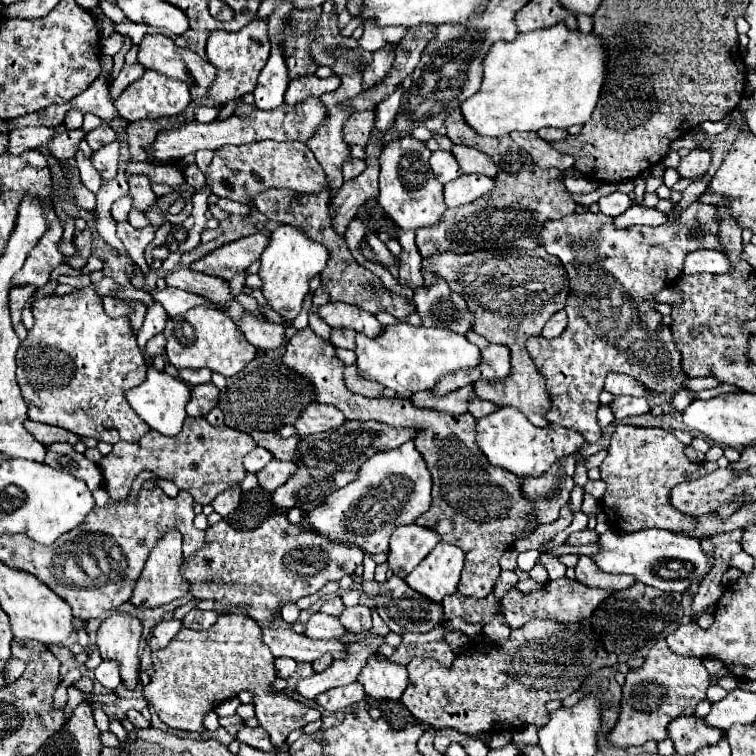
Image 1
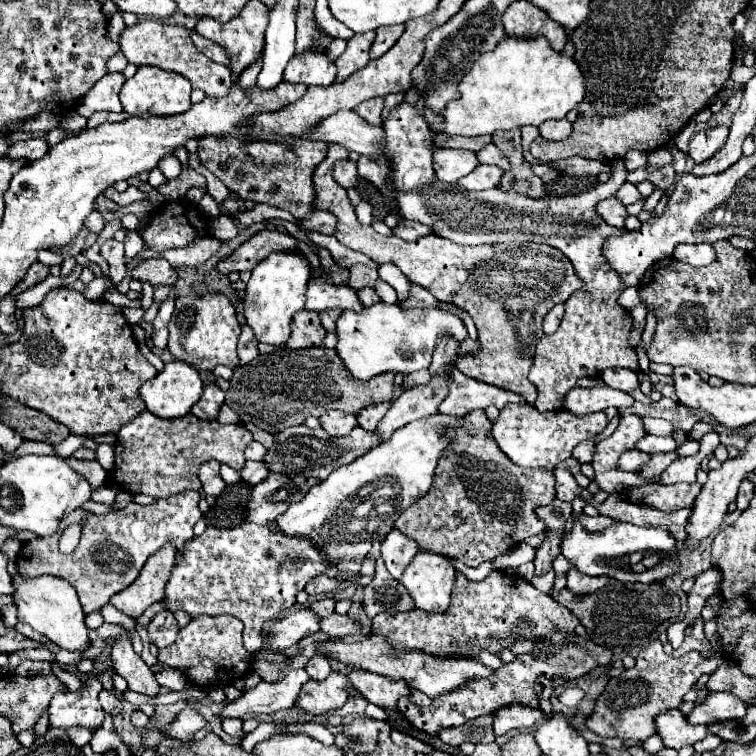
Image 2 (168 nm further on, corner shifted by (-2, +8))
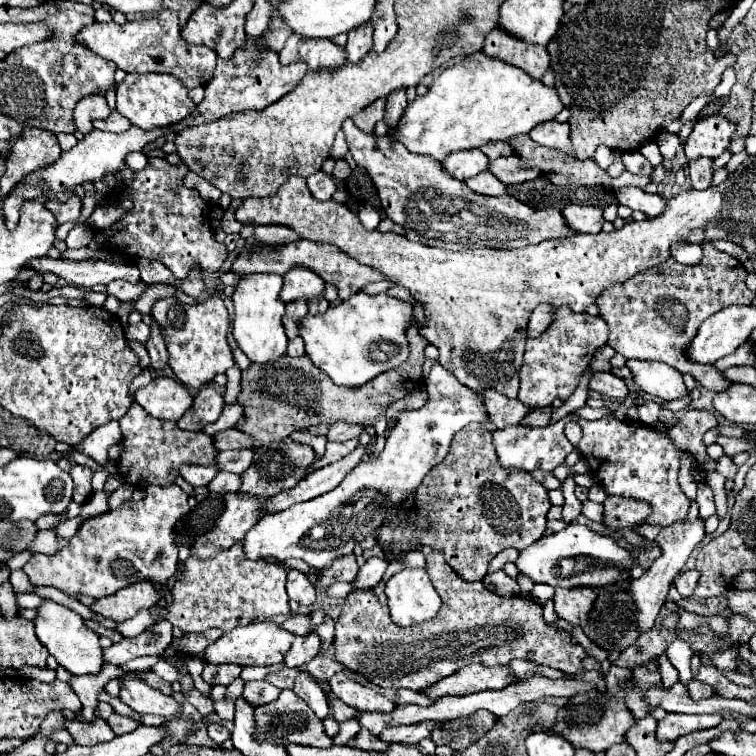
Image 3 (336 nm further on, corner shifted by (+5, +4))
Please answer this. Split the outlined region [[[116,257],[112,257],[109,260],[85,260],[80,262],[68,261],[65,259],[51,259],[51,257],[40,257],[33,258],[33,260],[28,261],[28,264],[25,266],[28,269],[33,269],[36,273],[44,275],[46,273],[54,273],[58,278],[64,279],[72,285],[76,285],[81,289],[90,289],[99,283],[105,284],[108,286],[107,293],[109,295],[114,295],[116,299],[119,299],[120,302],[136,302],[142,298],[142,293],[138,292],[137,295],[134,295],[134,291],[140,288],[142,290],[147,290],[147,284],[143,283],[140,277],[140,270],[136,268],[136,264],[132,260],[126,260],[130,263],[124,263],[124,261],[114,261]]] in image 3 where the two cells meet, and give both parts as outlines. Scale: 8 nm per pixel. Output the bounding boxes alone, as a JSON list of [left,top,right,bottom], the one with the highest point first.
[[25,257,141,289],[108,280,147,302]]

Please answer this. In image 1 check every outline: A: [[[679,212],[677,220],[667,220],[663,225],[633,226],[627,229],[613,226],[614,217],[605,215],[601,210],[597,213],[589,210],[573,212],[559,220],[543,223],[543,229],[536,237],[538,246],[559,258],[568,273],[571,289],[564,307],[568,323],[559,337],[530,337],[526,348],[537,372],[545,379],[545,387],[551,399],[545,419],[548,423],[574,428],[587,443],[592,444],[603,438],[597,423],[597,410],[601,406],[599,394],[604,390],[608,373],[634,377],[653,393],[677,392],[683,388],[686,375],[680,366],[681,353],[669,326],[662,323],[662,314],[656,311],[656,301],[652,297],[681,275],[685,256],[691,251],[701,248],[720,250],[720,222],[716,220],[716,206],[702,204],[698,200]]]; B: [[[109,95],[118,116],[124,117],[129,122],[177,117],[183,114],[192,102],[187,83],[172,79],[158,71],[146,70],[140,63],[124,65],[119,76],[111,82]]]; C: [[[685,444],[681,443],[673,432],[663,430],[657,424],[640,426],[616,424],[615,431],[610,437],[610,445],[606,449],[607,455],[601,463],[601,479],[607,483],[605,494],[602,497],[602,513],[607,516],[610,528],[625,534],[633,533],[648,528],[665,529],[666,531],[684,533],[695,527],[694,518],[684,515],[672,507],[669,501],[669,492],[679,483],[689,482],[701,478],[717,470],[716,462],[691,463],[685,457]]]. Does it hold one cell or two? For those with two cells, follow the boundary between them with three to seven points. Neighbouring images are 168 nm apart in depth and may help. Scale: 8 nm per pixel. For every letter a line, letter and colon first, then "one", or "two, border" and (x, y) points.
A: one
B: two, border (146, 70), (130, 84), (113, 101)
C: one

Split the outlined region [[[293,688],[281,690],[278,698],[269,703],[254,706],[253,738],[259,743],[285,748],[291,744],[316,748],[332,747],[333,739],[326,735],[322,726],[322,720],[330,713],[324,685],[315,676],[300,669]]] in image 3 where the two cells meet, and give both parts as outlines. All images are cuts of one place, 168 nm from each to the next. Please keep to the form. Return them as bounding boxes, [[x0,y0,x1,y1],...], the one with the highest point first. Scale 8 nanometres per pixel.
[[293,669,330,720],[253,689,333,748]]

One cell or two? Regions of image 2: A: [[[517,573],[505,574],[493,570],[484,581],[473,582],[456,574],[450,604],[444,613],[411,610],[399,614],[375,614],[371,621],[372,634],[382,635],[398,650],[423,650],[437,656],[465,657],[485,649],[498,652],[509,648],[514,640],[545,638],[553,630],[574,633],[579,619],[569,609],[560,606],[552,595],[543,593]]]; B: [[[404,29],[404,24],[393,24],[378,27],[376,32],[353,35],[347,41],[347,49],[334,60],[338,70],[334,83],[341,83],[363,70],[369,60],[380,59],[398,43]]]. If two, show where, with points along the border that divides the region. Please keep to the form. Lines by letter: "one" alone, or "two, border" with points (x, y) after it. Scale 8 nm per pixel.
A: one
B: two, border (376, 32), (368, 53), (370, 59)

